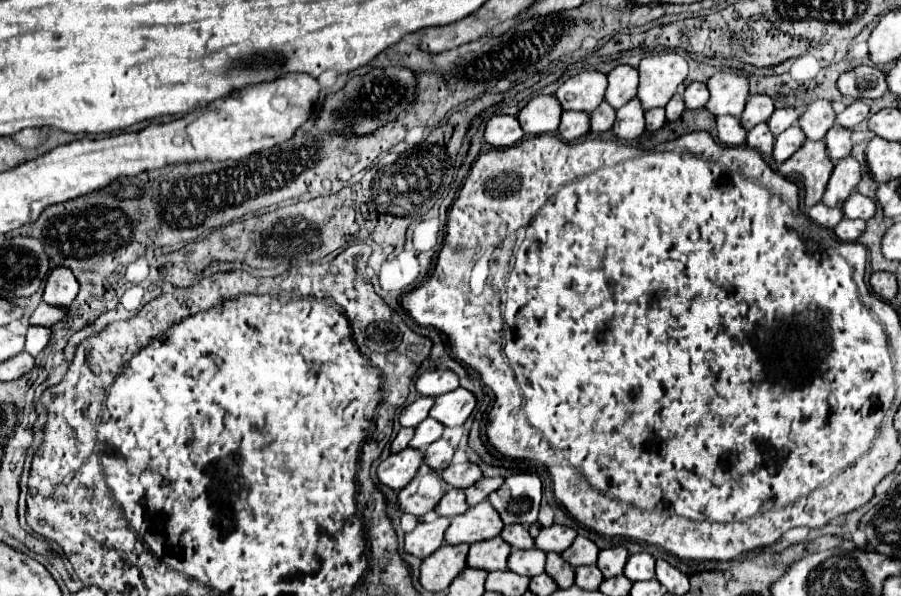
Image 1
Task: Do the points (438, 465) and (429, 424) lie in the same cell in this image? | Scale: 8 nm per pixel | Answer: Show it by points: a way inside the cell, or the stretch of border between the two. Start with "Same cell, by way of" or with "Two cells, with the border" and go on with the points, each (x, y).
Two cells, with the border (424, 450), (427, 449), (427, 447), (431, 445), (431, 443), (434, 443), (435, 441), (437, 441), (437, 439), (440, 439), (442, 437)

